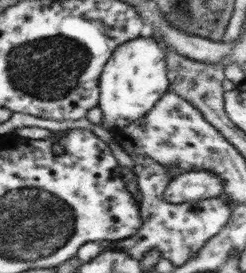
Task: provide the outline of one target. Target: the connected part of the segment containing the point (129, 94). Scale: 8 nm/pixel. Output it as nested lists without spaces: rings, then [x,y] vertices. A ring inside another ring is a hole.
[[[143,34],[115,48],[99,79],[97,105],[103,112],[103,119],[99,121],[102,127],[113,132],[123,129],[155,106],[169,88],[165,55],[167,52],[161,43]]]

